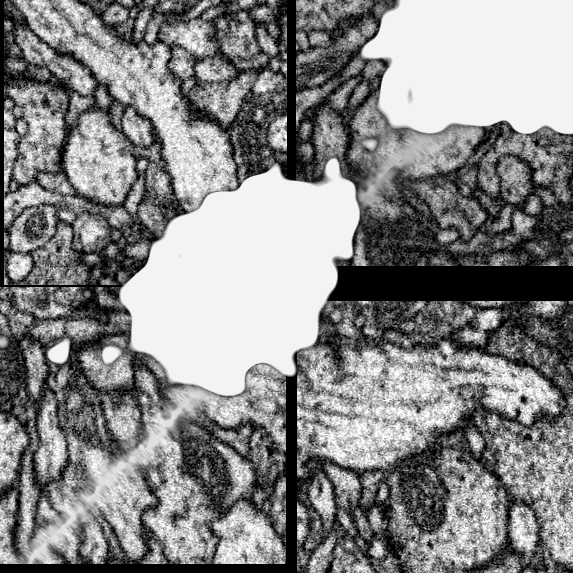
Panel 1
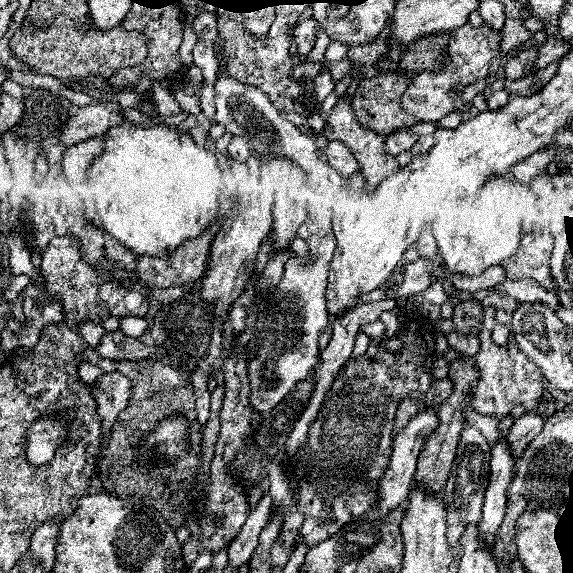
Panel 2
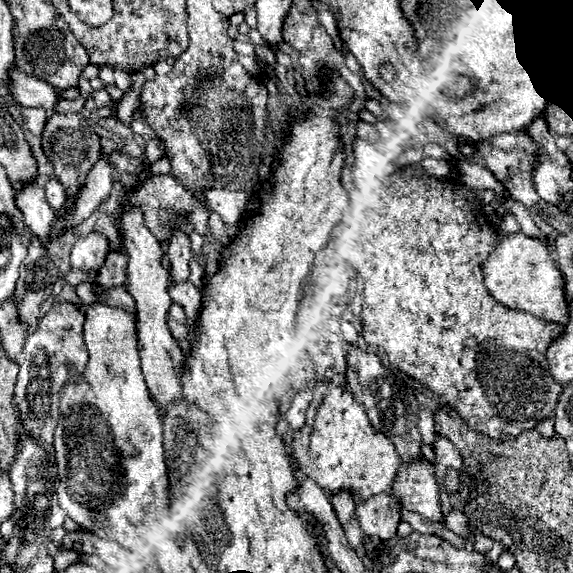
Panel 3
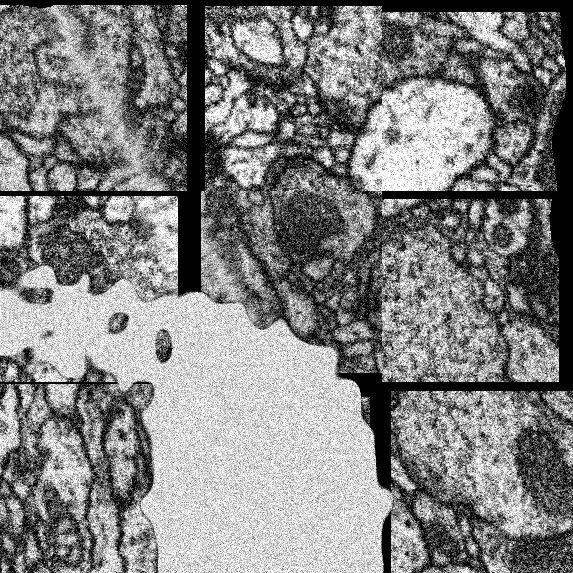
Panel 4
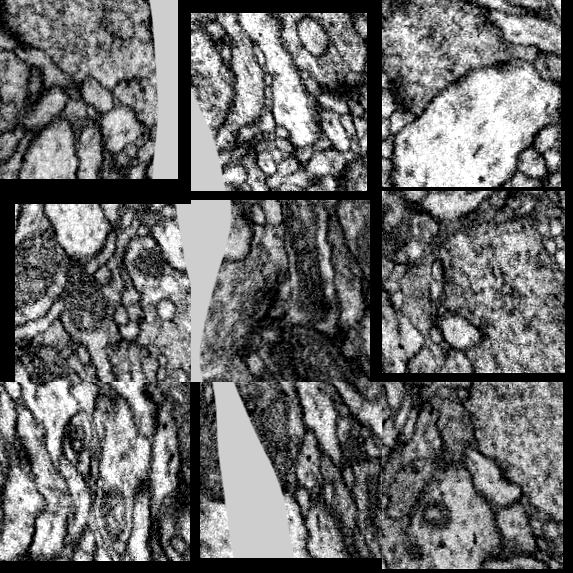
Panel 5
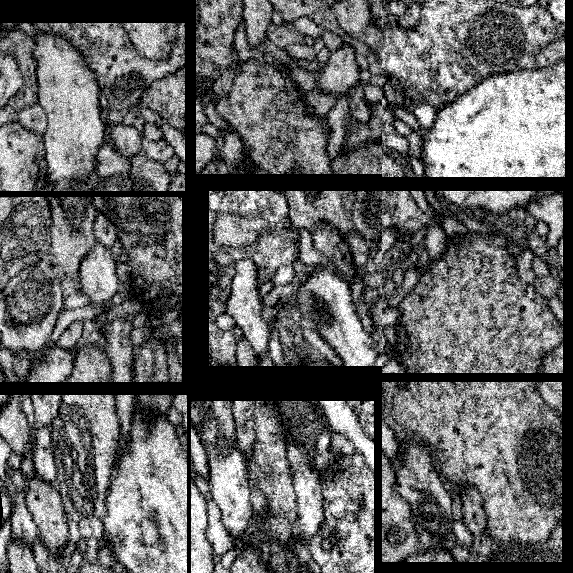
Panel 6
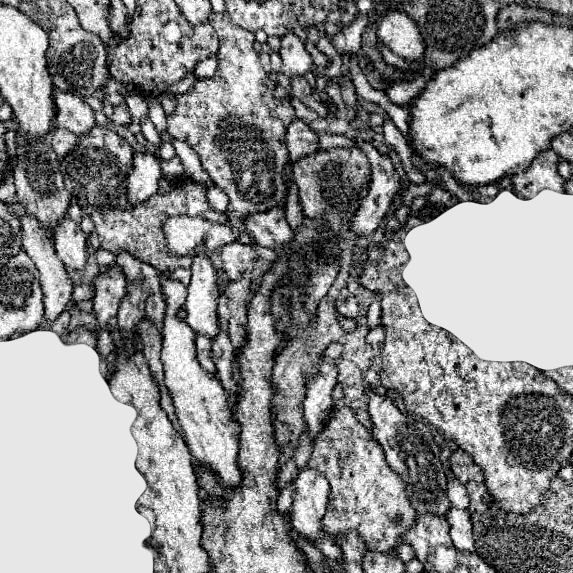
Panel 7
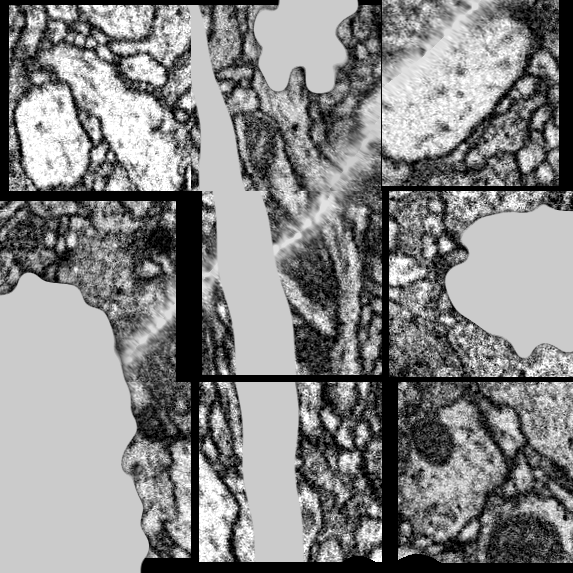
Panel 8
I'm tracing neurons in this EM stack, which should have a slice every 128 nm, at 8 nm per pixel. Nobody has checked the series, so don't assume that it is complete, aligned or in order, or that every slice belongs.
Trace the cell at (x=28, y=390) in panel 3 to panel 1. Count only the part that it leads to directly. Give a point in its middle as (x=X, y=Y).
(x=118, y=486)

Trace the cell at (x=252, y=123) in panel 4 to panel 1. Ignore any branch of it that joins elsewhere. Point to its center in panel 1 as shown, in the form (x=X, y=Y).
(x=375, y=69)

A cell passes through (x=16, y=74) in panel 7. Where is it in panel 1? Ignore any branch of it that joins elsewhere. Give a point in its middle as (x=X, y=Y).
(x=99, y=161)

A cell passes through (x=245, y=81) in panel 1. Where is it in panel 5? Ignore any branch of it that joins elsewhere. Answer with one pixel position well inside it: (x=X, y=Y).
(x=247, y=108)

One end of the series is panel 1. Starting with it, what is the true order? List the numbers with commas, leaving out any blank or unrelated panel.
1, 2, 8, 5, 4, 6, 7, 3

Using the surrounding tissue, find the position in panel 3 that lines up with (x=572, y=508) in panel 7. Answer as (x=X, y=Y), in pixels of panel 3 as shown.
(x=561, y=475)

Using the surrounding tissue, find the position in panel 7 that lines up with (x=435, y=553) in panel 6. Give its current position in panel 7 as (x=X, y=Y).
(x=441, y=535)

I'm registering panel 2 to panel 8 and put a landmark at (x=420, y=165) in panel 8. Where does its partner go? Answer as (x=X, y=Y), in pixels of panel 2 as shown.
(x=135, y=250)

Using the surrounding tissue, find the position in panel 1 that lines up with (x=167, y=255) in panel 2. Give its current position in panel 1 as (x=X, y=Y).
(x=417, y=166)

